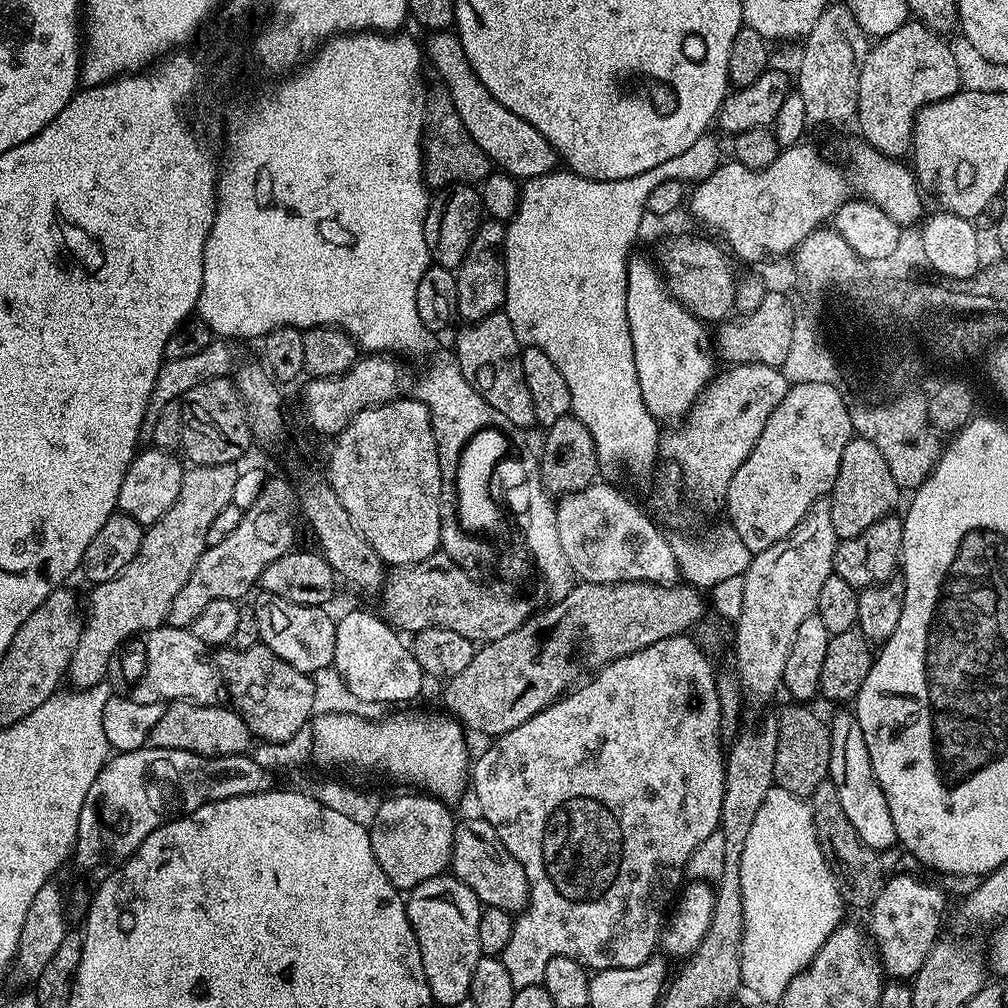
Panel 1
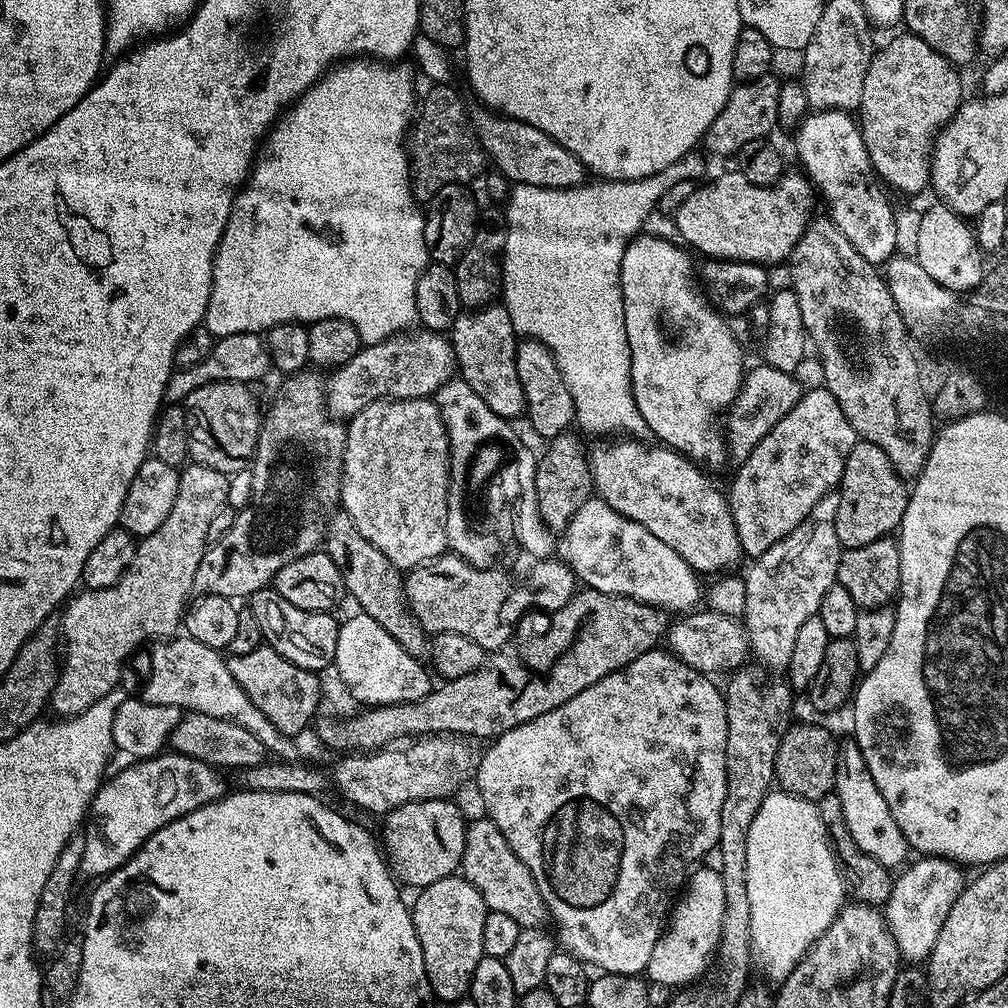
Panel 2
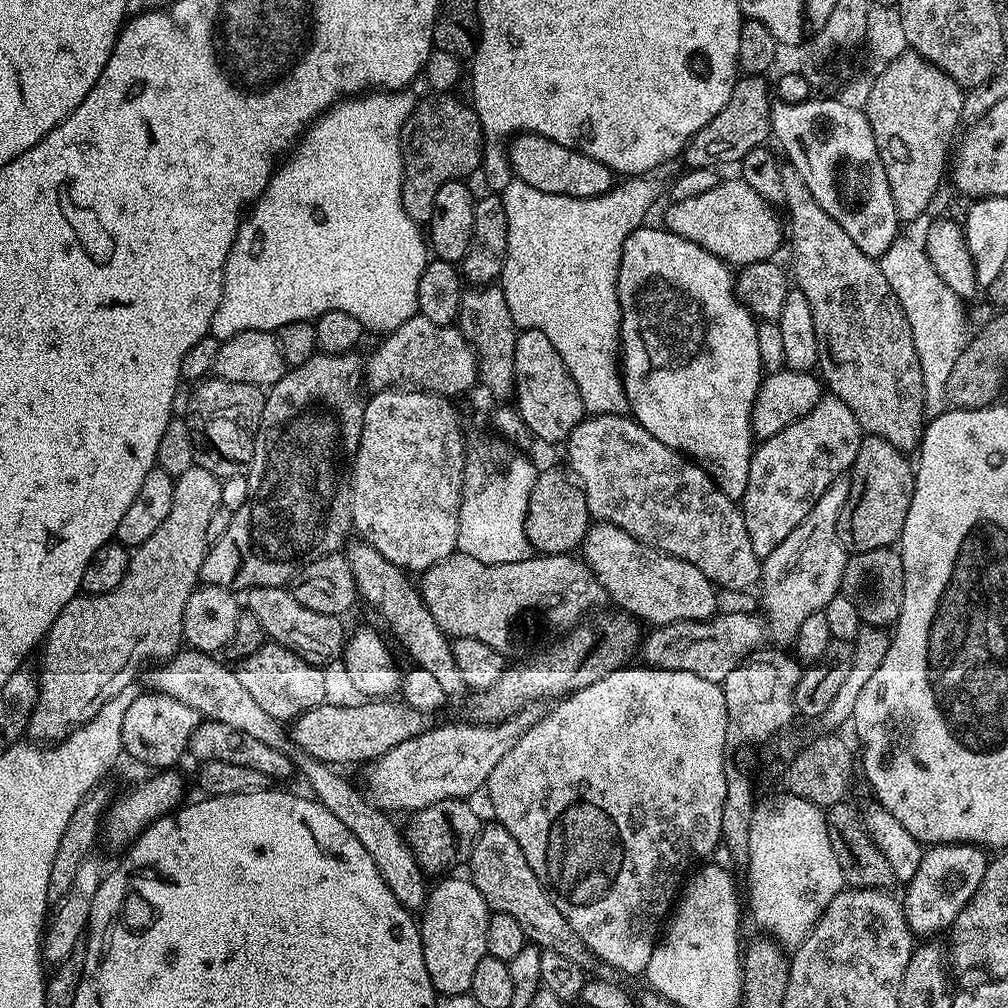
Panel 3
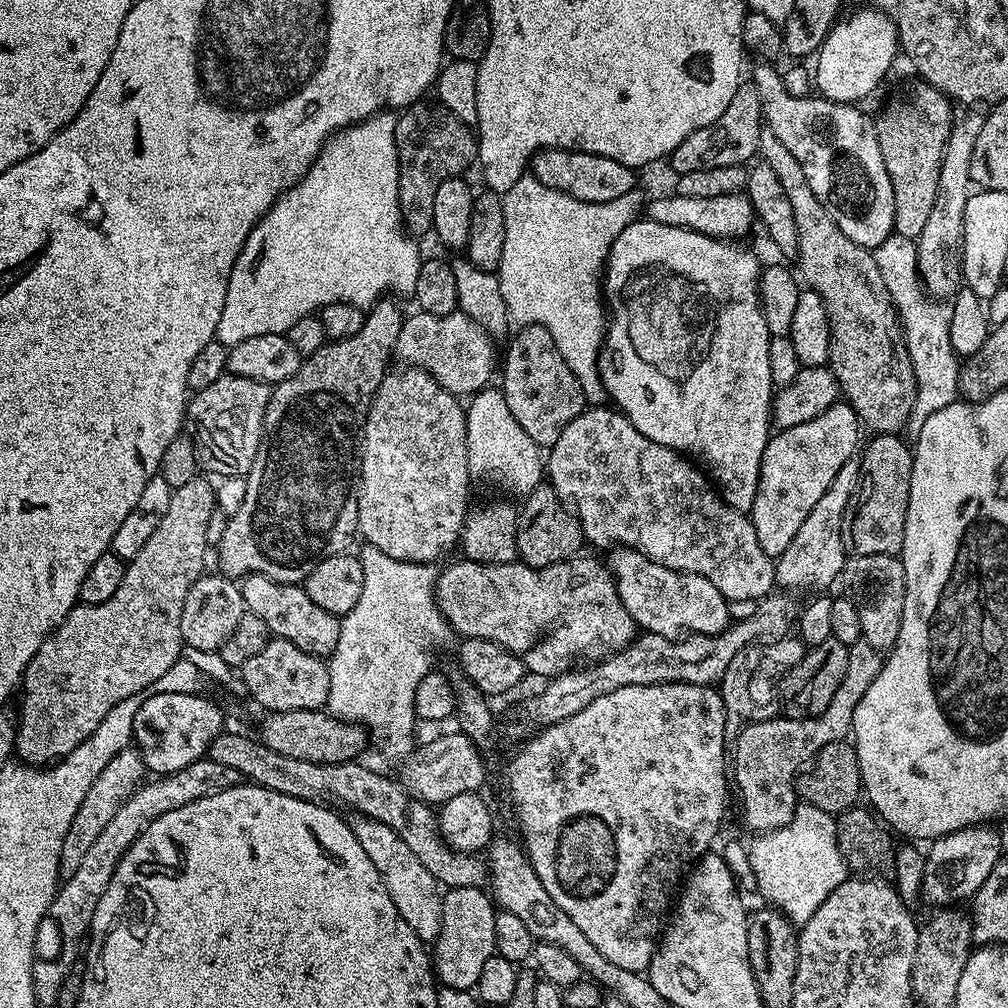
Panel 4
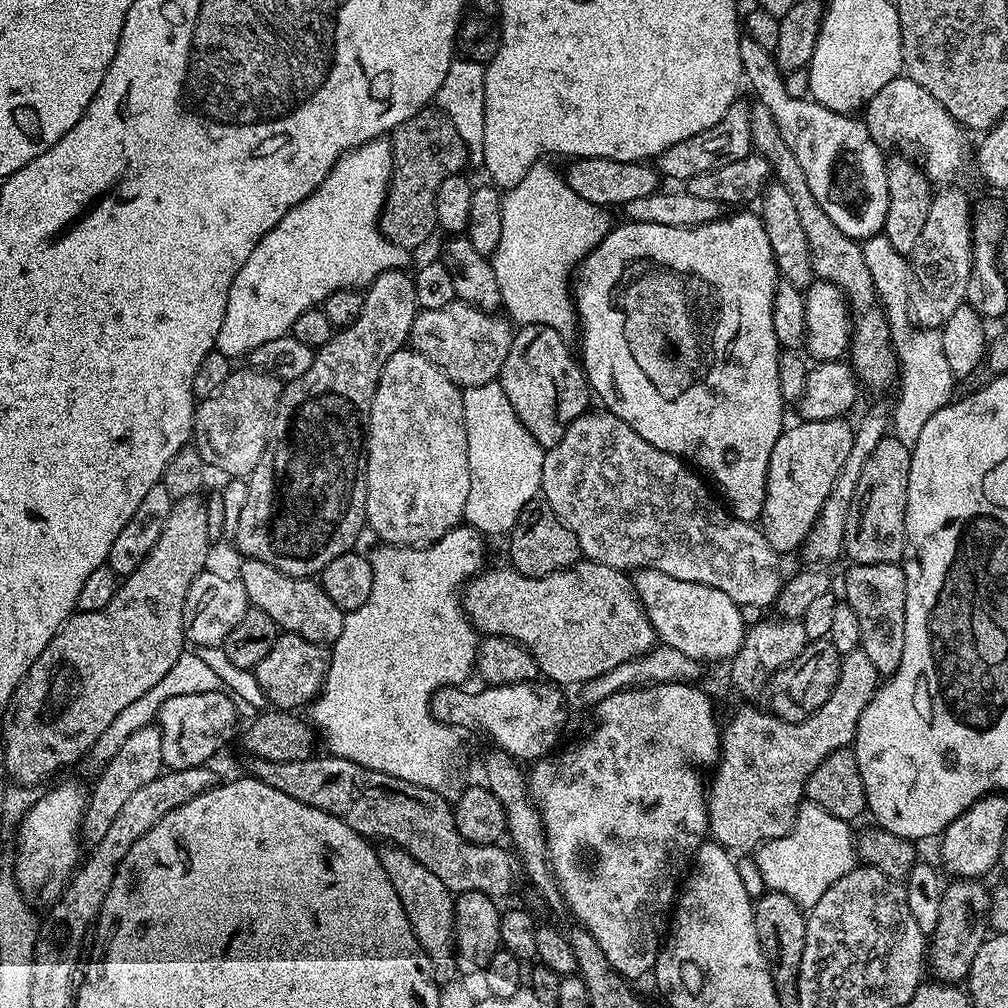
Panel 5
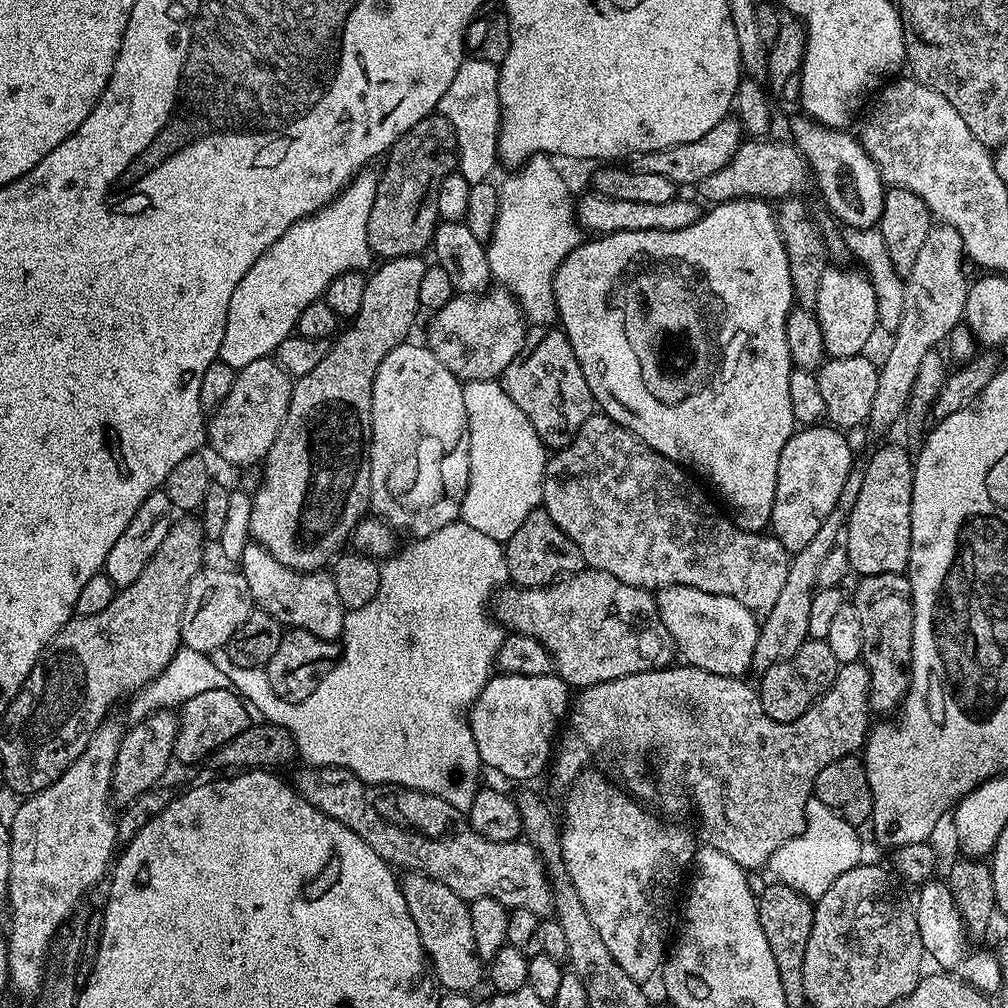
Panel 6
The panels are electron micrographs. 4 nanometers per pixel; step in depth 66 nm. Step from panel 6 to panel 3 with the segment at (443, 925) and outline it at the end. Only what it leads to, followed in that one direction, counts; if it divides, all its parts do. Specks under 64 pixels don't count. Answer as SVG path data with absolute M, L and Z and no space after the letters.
M300 754L295 757L294 768L299 775L301 772L308 779L309 786L316 791L313 792L315 799L319 800L322 806L326 806L326 810L330 810L330 814L334 814L334 818L338 818L338 822L342 822L342 826L346 826L346 830L354 834L366 854L370 854L378 874L397 902L407 910L423 909L426 899L426 876L408 847L401 829L400 832L396 829L396 824L392 821L395 819L389 813L376 808L363 791L356 792L355 786L346 777L339 776L336 773L339 771L333 765L323 764L316 758Z

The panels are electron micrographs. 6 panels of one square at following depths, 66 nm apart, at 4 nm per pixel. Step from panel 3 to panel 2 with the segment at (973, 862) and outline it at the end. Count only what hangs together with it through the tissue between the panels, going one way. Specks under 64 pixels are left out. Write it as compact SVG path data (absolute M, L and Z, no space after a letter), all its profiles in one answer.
M925 855L916 859L920 860L913 859L899 873L901 876L897 875L893 879L888 903L882 908L888 928L891 929L896 945L899 946L901 957L908 962L927 961L928 955L934 950L934 942L938 942L942 922L946 922L950 906L958 902L958 894L962 894L966 883L965 869L955 860L945 856Z

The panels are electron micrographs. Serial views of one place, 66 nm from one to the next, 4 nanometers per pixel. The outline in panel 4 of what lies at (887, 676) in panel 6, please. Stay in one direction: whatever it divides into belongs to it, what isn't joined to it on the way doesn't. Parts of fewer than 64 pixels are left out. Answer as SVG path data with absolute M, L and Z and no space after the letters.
M886 554L849 555L838 577L844 583L843 595L854 602L858 619L862 622L862 638L881 652L887 653L898 642L898 630L902 630L902 606L906 602L906 574L904 561L899 556Z

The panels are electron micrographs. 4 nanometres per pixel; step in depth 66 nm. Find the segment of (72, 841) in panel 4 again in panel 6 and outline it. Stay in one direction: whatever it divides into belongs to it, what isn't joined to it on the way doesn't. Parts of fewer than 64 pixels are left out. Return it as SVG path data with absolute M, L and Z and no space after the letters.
M163 710L151 712L145 720L132 724L125 731L112 775L112 794L117 805L127 805L133 798L141 796L143 792L149 792L163 781L160 779L167 774L168 763L173 763L174 760L179 725L175 711Z

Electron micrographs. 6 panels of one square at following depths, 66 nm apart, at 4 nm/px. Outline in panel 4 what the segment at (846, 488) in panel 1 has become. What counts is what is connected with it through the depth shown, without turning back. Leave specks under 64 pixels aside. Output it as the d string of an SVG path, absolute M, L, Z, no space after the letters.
M882 432L871 437L872 441L863 445L860 457L860 473L854 494L844 511L842 518L842 542L845 553L853 556L866 554L886 554L899 556L906 534L906 510L910 502L910 474L912 473L912 453L907 439L899 435Z

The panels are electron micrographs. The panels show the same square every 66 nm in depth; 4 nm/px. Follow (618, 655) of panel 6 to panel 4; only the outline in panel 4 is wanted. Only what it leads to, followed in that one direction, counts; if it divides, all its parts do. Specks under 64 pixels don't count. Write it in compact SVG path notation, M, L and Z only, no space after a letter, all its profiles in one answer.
M577 554L570 560L564 560L560 564L554 566L546 566L545 568L531 568L523 562L513 562L511 564L483 564L477 560L469 560L460 558L457 564L449 566L445 572L441 571L436 578L436 605L440 607L440 612L444 615L444 621L448 623L448 627L452 629L457 637L473 640L474 638L482 638L489 640L495 644L500 644L507 650L512 652L518 659L523 662L525 669L529 673L532 672L536 676L544 676L543 678L555 678L563 676L565 672L573 667L575 660L578 662L595 662L602 660L606 656L612 656L615 652L622 651L626 645L632 643L638 635L638 629L632 620L632 615L626 610L626 606L622 606L622 598L619 597L616 589L616 577L609 571L603 563L600 564L596 560L591 560L585 554Z

